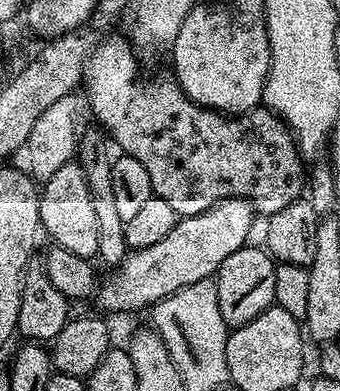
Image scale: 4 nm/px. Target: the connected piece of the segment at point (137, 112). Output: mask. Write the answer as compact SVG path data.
M110 37L107 41L102 41L91 48L89 57L82 69L82 85L86 89L86 97L90 100L90 109L94 112L95 117L106 127L105 132L110 132L109 140L119 145L121 152L125 156L132 159L140 159L140 163L144 163L144 171L148 171L148 179L154 188L153 196L164 199L164 203L168 203L168 207L172 207L172 211L178 213L179 218L191 217L192 215L200 215L204 211L208 211L218 201L232 199L233 197L242 197L254 206L259 214L269 215L276 211L284 211L284 207L288 207L288 203L299 200L303 196L304 190L308 185L308 169L304 164L304 158L298 152L298 145L294 142L294 135L290 132L285 121L273 113L270 109L259 107L250 109L246 113L237 115L227 115L217 109L208 109L205 105L198 105L189 95L178 86L177 80L173 76L154 77L150 82L141 81L138 78L138 57L135 46L129 40L126 41L122 37Z

